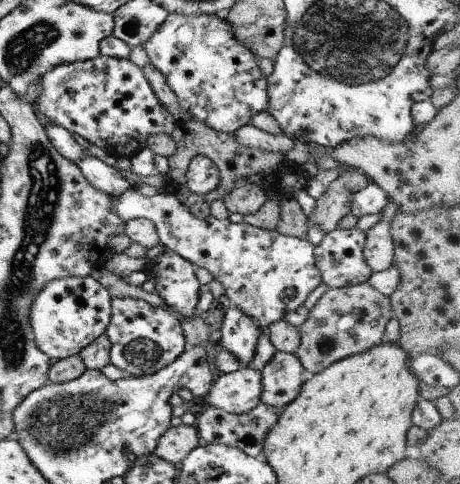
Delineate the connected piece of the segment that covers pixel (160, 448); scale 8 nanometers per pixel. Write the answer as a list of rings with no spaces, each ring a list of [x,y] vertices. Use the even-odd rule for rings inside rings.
[[[184,424],[178,427],[171,427],[158,440],[158,445],[153,451],[158,457],[168,460],[175,465],[181,461],[195,448],[202,444],[199,437],[199,429]]]

